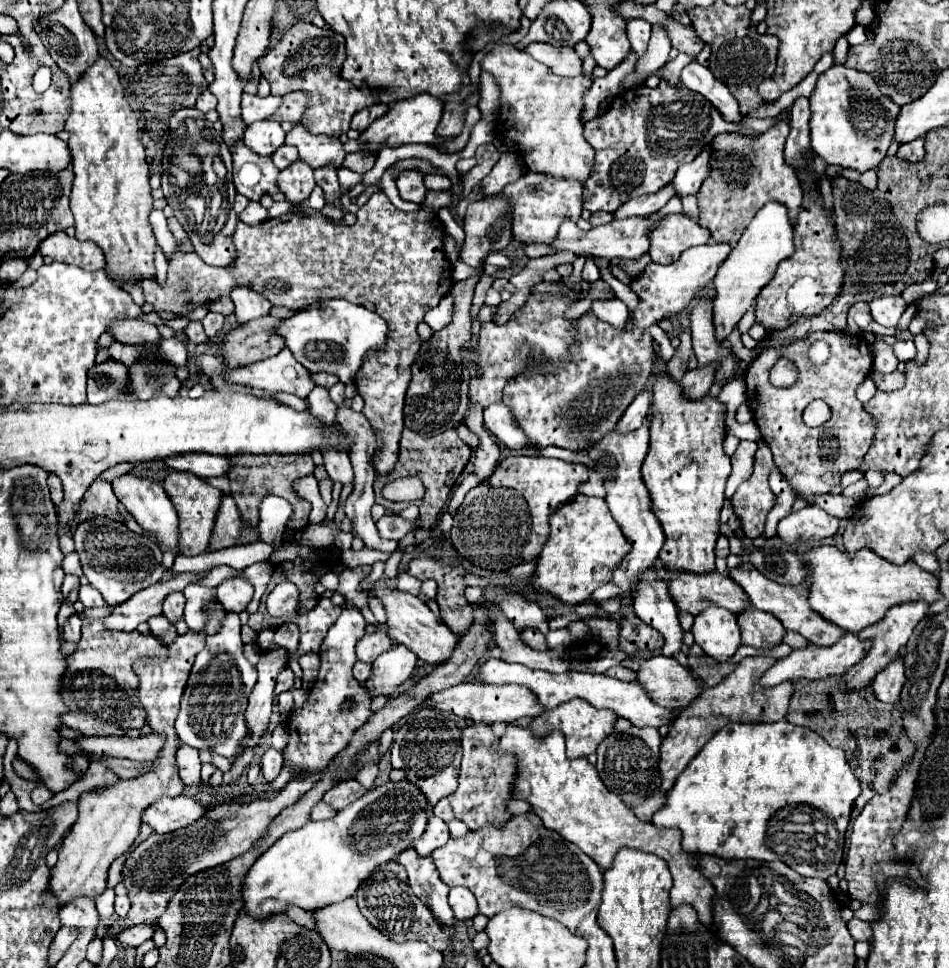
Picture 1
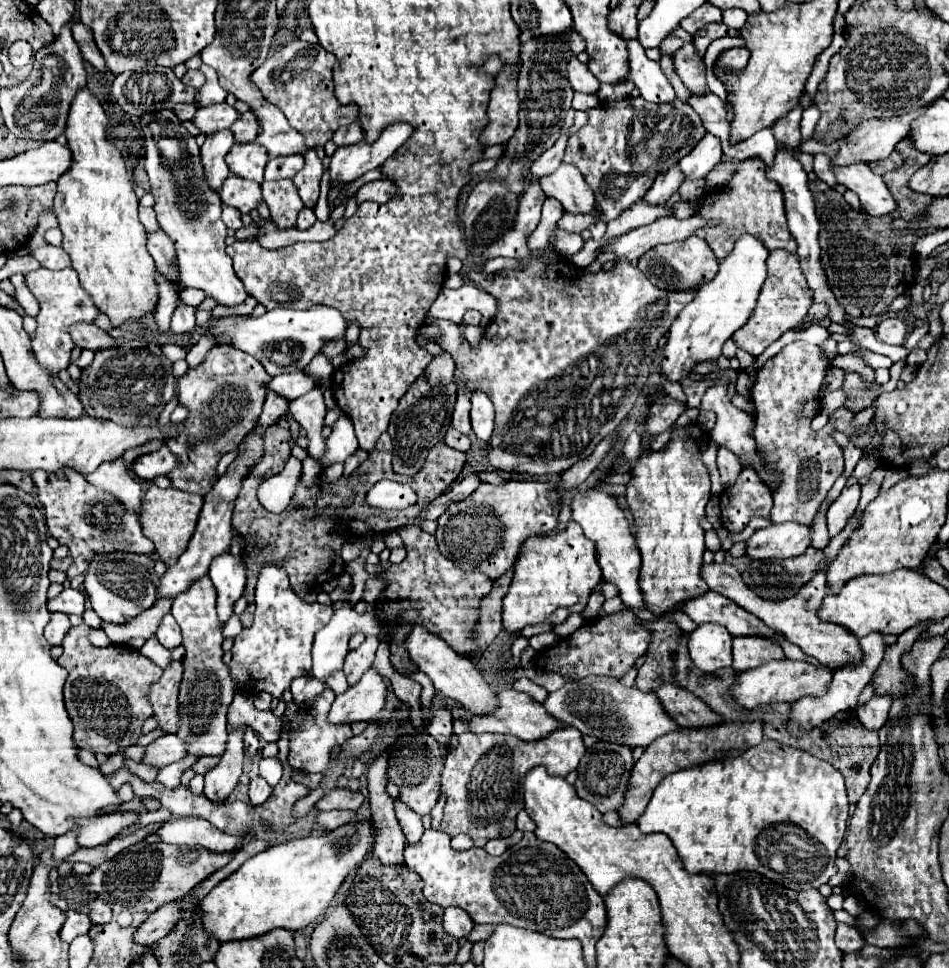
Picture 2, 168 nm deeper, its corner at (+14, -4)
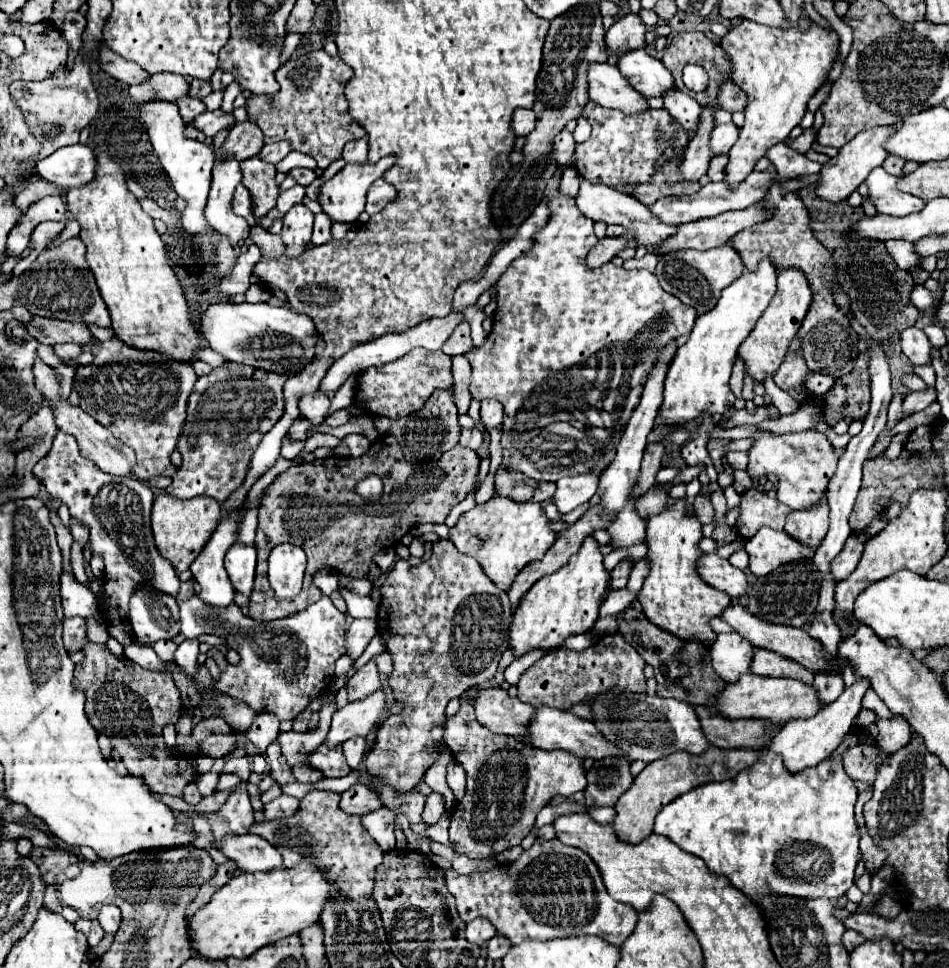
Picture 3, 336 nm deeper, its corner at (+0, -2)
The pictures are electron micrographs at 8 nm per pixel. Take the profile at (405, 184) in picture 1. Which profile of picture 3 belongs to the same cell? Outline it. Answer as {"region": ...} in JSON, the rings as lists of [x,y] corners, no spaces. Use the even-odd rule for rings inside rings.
{"region":[[[378,179],[374,181],[374,185],[370,187],[368,195],[366,195],[366,213],[368,215],[376,215],[378,211],[382,211],[382,207],[390,201],[394,201],[398,195],[398,191],[386,183],[384,179]]]}

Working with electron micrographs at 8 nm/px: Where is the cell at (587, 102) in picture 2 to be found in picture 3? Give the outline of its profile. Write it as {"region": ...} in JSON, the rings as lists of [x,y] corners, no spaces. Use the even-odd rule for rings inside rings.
{"region":[[[580,115],[577,120],[577,127],[573,133],[574,139],[576,139],[576,143],[584,143],[588,137],[590,137],[592,131],[592,126],[590,121],[584,117],[584,115]]]}

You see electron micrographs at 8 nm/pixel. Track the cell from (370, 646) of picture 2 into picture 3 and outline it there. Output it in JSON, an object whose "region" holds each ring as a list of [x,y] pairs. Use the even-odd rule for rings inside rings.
{"region":[[[370,659],[362,669],[358,669],[348,681],[348,701],[358,701],[368,697],[380,685],[376,661]]]}

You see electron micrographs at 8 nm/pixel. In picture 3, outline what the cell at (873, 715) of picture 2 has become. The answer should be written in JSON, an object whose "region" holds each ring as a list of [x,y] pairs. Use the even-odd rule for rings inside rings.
{"region":[[[892,715],[890,719],[878,719],[876,727],[878,727],[876,741],[886,753],[894,753],[896,749],[904,747],[912,735],[912,727],[908,725],[906,717],[898,715]]]}

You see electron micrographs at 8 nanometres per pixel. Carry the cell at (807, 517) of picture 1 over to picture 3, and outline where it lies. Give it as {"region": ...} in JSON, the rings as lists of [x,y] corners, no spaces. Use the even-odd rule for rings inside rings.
{"region":[[[770,527],[760,529],[752,539],[748,539],[744,549],[750,555],[750,571],[758,577],[776,569],[776,565],[814,557],[810,545],[802,545],[802,541],[796,541],[786,531],[774,531]]]}

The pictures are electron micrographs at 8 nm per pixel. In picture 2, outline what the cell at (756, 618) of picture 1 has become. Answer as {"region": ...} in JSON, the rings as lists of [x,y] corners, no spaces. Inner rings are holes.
{"region":[[[734,637],[734,663],[732,667],[742,673],[760,667],[772,659],[786,659],[782,647],[768,639]]]}

